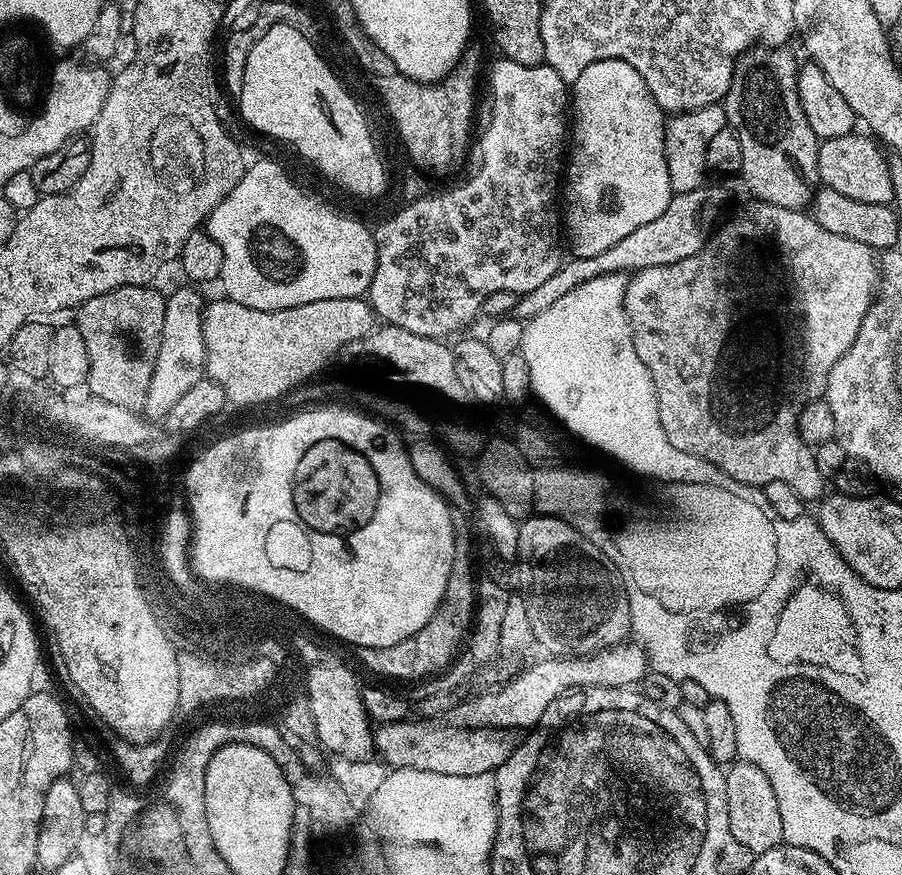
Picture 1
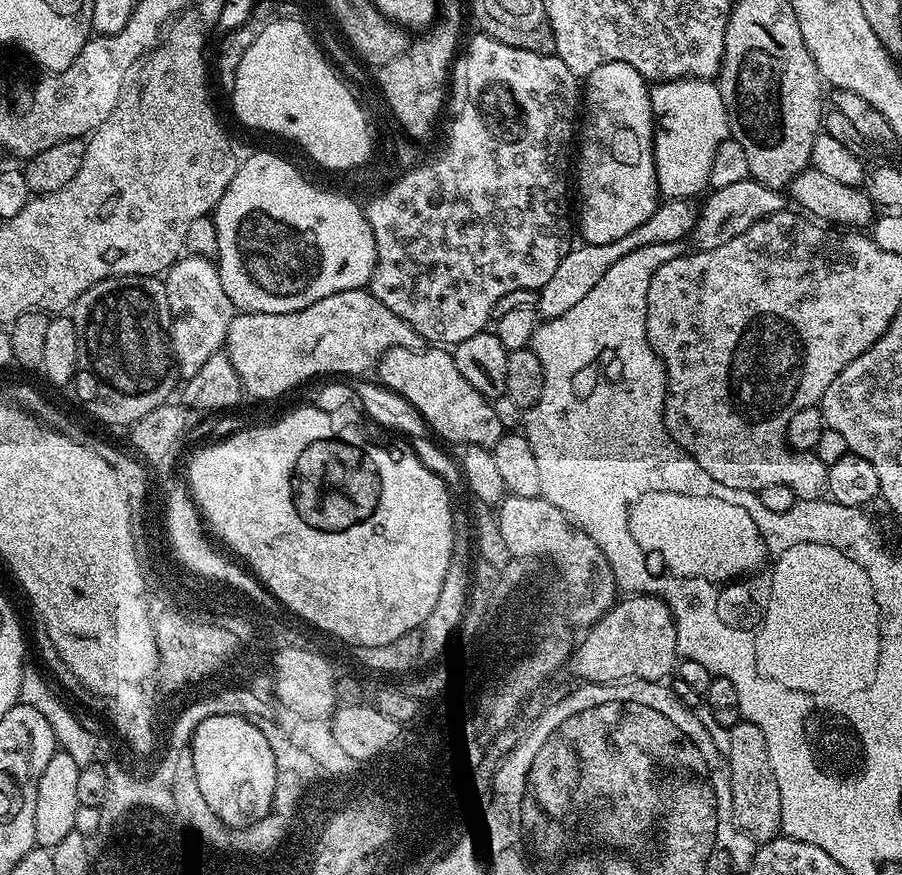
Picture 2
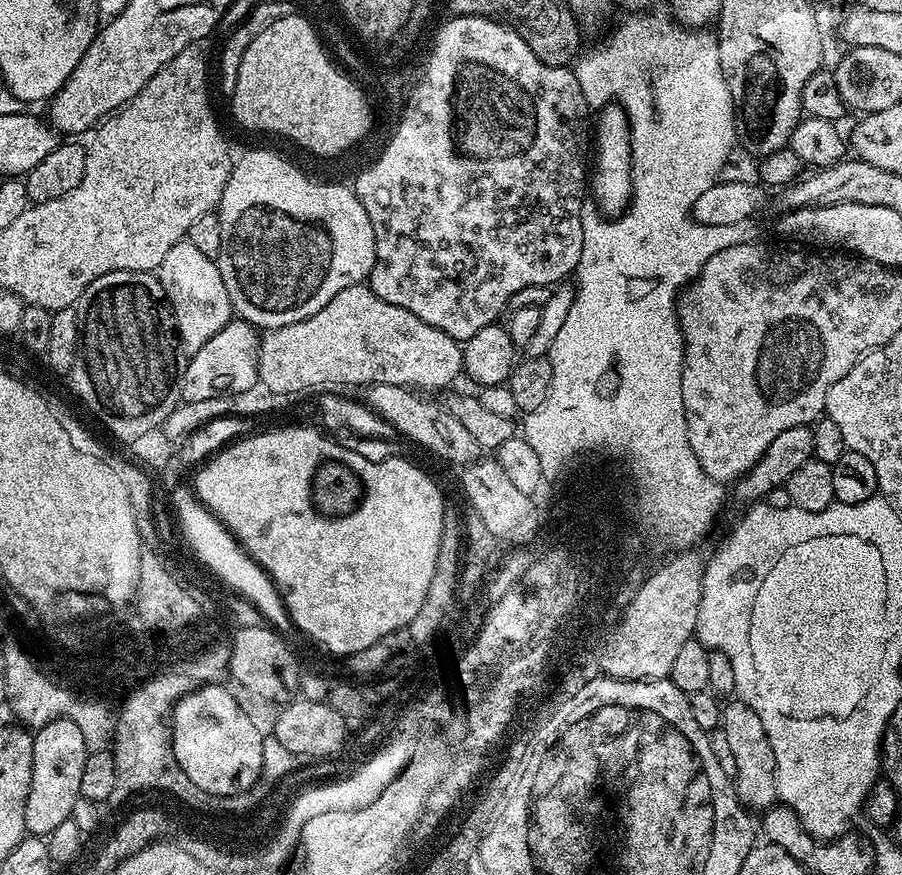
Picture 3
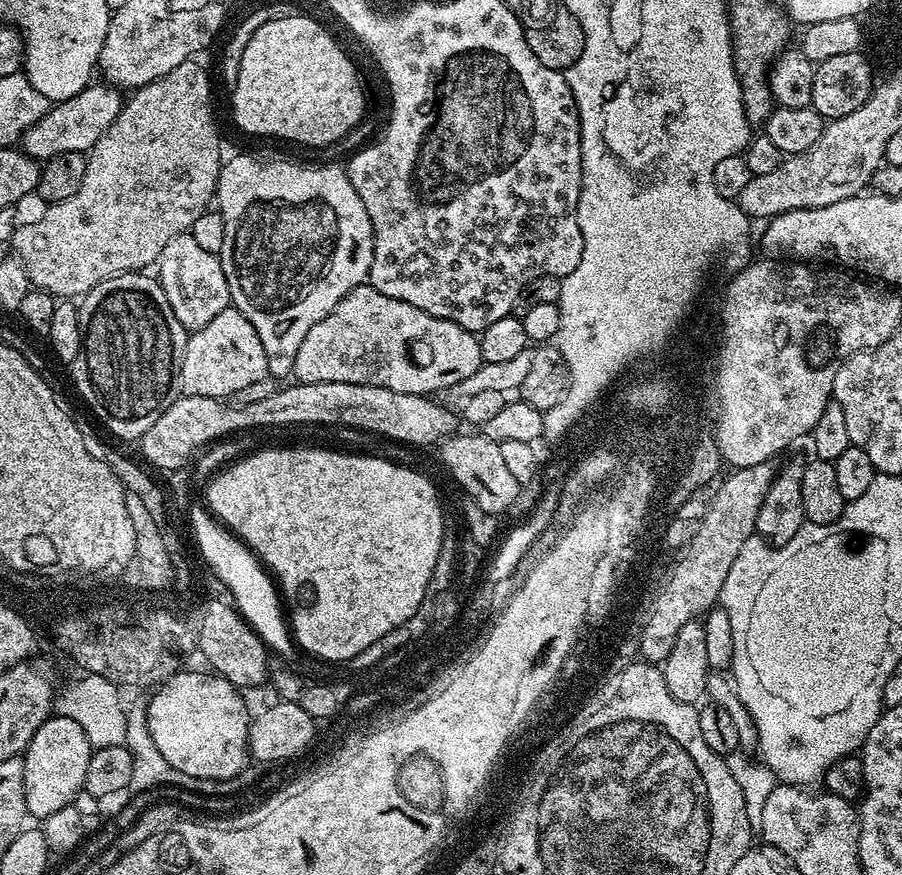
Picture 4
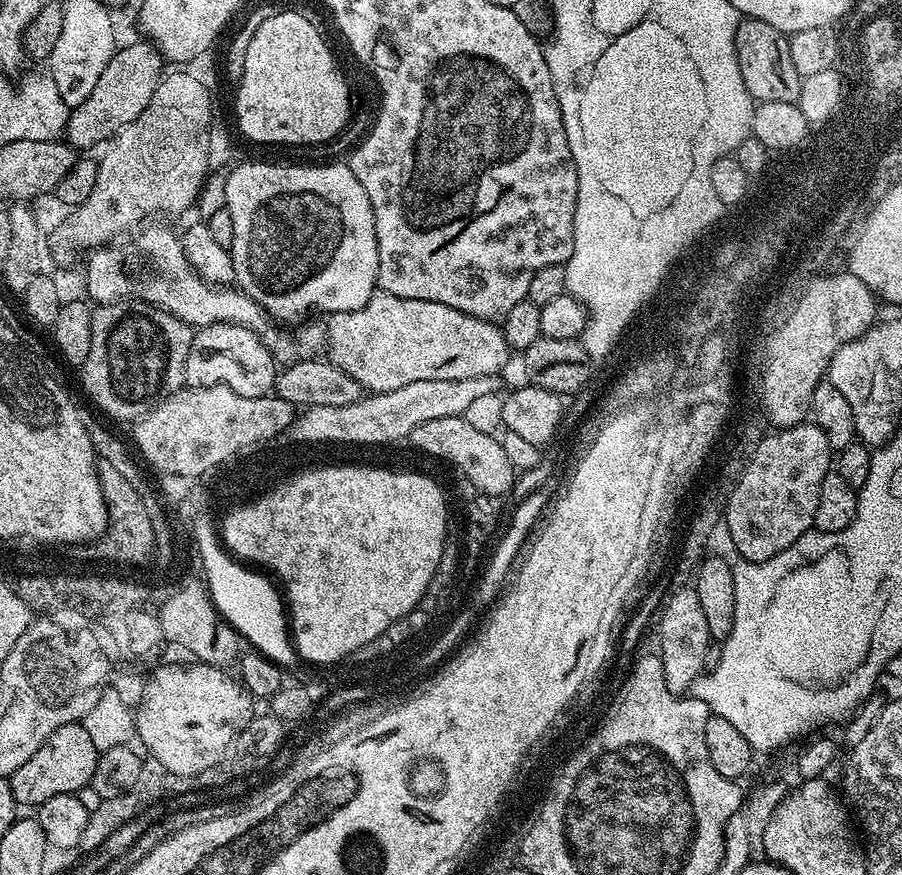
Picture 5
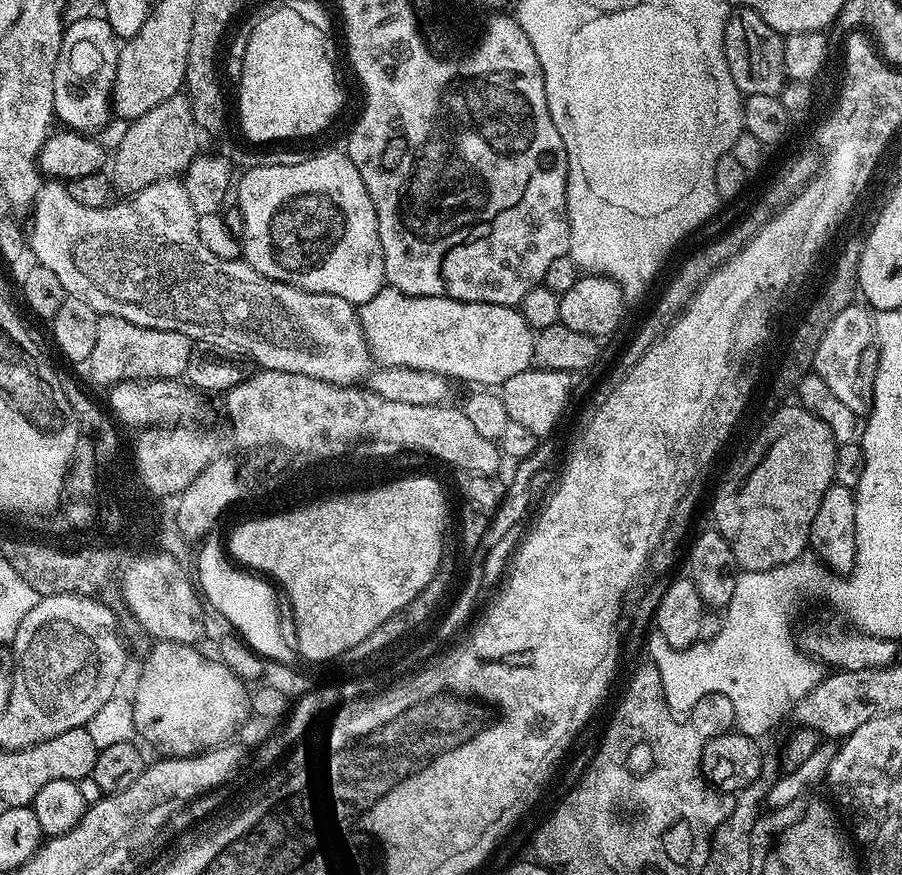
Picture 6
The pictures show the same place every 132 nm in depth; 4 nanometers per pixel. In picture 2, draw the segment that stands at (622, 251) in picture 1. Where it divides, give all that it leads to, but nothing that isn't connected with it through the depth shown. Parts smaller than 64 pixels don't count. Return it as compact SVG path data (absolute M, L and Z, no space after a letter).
M751 178L742 182L733 182L730 186L711 189L703 197L704 205L702 203L699 205L696 224L692 227L690 240L696 243L695 247L699 251L714 250L730 242L730 238L738 238L738 234L744 234L750 226L754 226L754 222L775 212L785 211L786 200L784 204L780 196L783 195L777 189Z

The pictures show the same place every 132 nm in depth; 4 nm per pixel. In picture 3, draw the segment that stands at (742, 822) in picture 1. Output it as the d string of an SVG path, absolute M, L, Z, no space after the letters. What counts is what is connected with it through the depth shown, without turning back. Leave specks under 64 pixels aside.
M732 698L722 708L722 733L728 743L728 752L732 755L731 767L734 769L734 787L736 797L749 810L767 810L777 803L776 795L776 763L774 750L768 741L766 726L762 726L762 718L750 710L750 706L739 698Z

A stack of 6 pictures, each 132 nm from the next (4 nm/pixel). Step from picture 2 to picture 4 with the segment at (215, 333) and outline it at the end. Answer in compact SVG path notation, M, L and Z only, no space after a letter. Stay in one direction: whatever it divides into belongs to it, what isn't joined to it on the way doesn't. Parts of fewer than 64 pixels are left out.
M191 231L178 234L163 247L158 261L158 279L166 294L166 302L170 302L170 310L174 310L174 318L182 322L185 332L191 334L202 330L217 314L222 314L231 305L230 286L226 282L226 274L220 265L219 256L210 254L210 250L202 250L198 242L194 242Z

